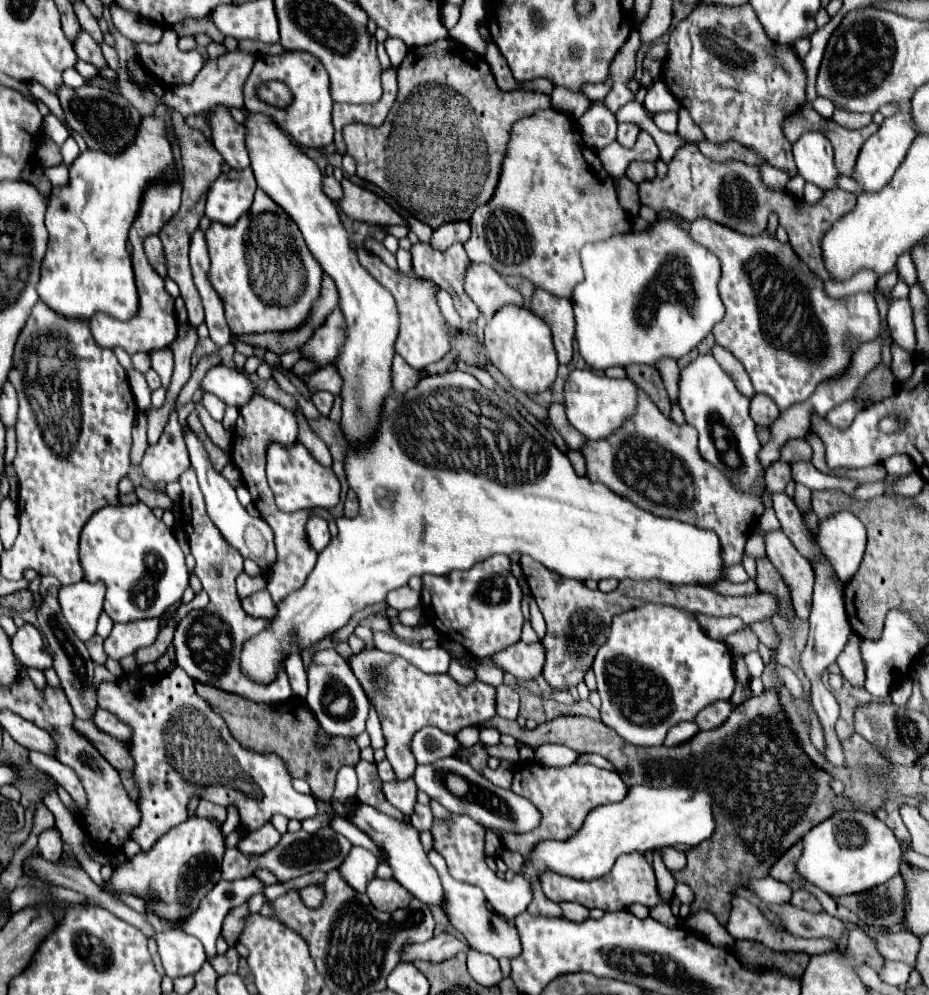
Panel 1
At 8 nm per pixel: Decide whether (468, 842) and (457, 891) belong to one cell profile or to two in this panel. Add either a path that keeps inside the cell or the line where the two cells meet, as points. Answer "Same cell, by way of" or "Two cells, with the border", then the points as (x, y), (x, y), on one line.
Two cells, with the border (433, 849), (444, 858), (448, 872), (454, 880), (472, 884), (472, 886), (479, 886), (483, 890), (488, 906), (512, 922)

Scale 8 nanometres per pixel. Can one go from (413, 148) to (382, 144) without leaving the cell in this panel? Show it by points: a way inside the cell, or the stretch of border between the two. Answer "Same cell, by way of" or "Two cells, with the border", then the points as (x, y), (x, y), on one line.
Same cell, by way of (397, 146)

